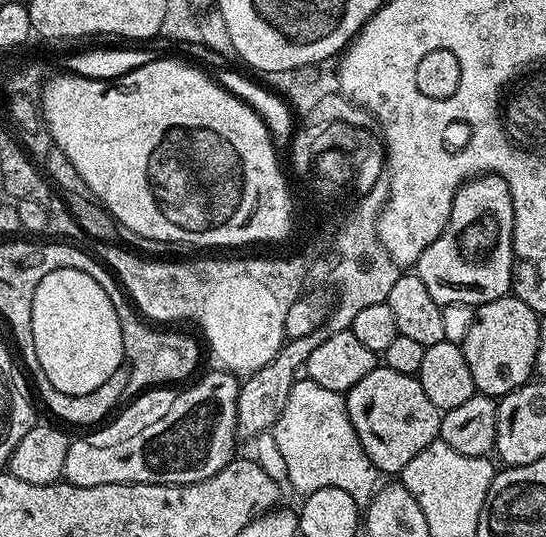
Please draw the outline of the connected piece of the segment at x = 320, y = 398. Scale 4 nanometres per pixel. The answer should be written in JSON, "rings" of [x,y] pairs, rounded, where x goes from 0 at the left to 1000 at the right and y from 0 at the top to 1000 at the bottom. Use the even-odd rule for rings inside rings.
{"rings":[[[538,711],[500,812],[504,836],[518,857],[518,873],[537,909],[568,914],[588,907],[625,907],[625,914],[647,922],[659,944],[678,939],[683,868],[676,847],[668,847],[661,832],[661,818],[654,818],[654,803],[647,803],[630,734],[601,728],[588,721],[588,713]]]}

